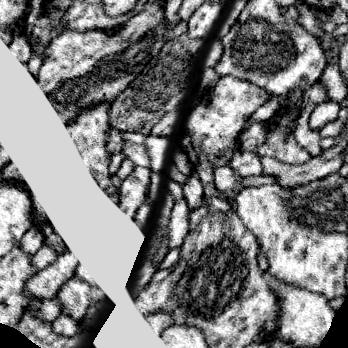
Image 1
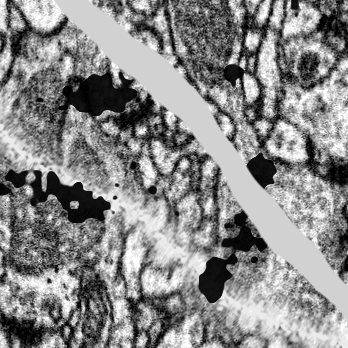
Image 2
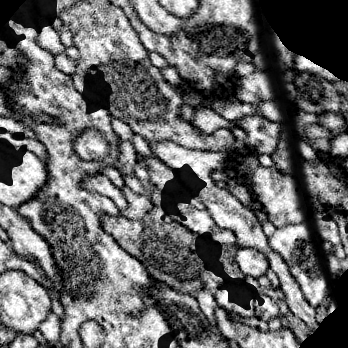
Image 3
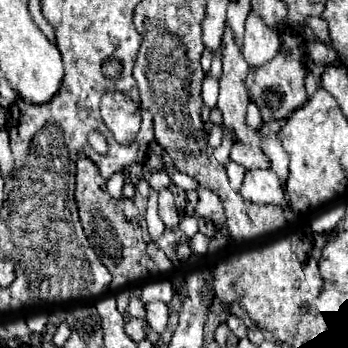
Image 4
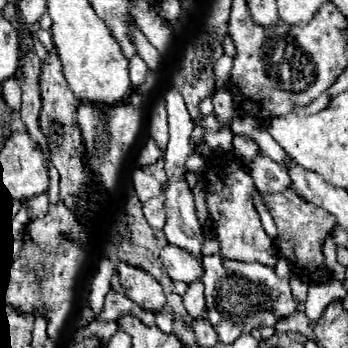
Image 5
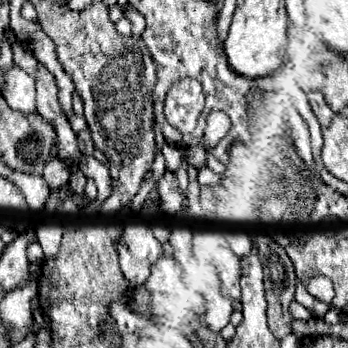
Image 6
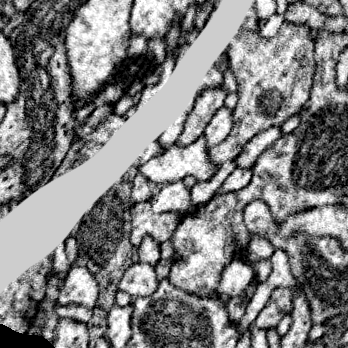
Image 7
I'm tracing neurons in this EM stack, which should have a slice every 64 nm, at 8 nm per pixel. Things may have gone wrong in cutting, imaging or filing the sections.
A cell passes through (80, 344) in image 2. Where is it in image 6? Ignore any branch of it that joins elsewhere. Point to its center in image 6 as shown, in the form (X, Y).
(279, 282)

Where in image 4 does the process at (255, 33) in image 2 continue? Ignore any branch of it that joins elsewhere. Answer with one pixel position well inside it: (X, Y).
(210, 88)

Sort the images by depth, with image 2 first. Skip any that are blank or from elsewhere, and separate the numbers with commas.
2, 4, 6, 3, 5, 1, 7

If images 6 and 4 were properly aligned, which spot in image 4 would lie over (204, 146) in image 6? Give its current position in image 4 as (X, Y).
(114, 162)

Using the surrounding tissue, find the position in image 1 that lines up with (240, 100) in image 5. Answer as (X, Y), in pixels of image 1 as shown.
(205, 216)

